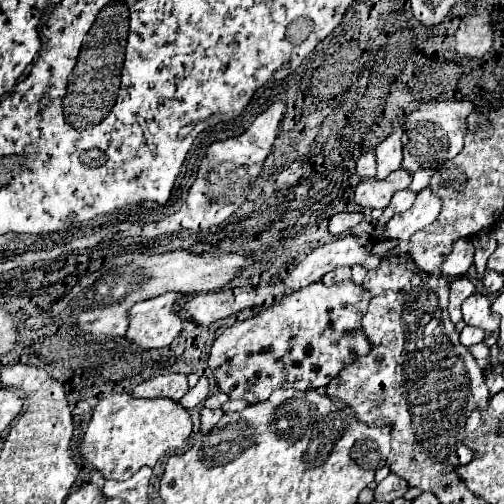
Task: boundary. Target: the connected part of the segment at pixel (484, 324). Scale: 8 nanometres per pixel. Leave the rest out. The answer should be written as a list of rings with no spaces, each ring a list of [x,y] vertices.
[[[474,293],[462,303],[462,315],[466,325],[474,325],[492,335],[498,331],[498,317],[490,311],[490,299],[482,293]]]

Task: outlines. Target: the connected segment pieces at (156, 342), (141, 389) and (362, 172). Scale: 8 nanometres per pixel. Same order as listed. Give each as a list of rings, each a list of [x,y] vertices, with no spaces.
[[[164,293],[154,299],[138,301],[128,311],[128,331],[126,339],[142,349],[162,349],[168,347],[180,333],[184,319],[176,315],[176,301],[182,295]]]
[[[182,373],[176,375],[158,375],[148,381],[142,381],[134,387],[134,397],[170,397],[180,401],[188,391],[188,379]]]
[[[372,149],[366,151],[366,153],[356,161],[356,171],[358,171],[358,175],[360,175],[362,179],[376,175],[376,155],[374,155]]]

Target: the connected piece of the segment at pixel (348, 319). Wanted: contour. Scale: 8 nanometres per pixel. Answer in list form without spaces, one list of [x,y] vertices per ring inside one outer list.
[[[318,281],[294,291],[292,295],[286,295],[280,305],[272,305],[252,319],[236,321],[234,325],[226,327],[226,331],[212,343],[208,357],[210,371],[220,391],[236,401],[244,399],[248,403],[260,403],[266,401],[270,393],[278,387],[294,387],[302,391],[326,387],[326,383],[330,383],[330,379],[338,375],[338,371],[346,363],[352,363],[358,355],[370,351],[370,343],[366,343],[360,325],[368,301],[370,297],[366,295],[366,289],[362,289],[354,281],[346,281],[332,287],[326,287]]]

